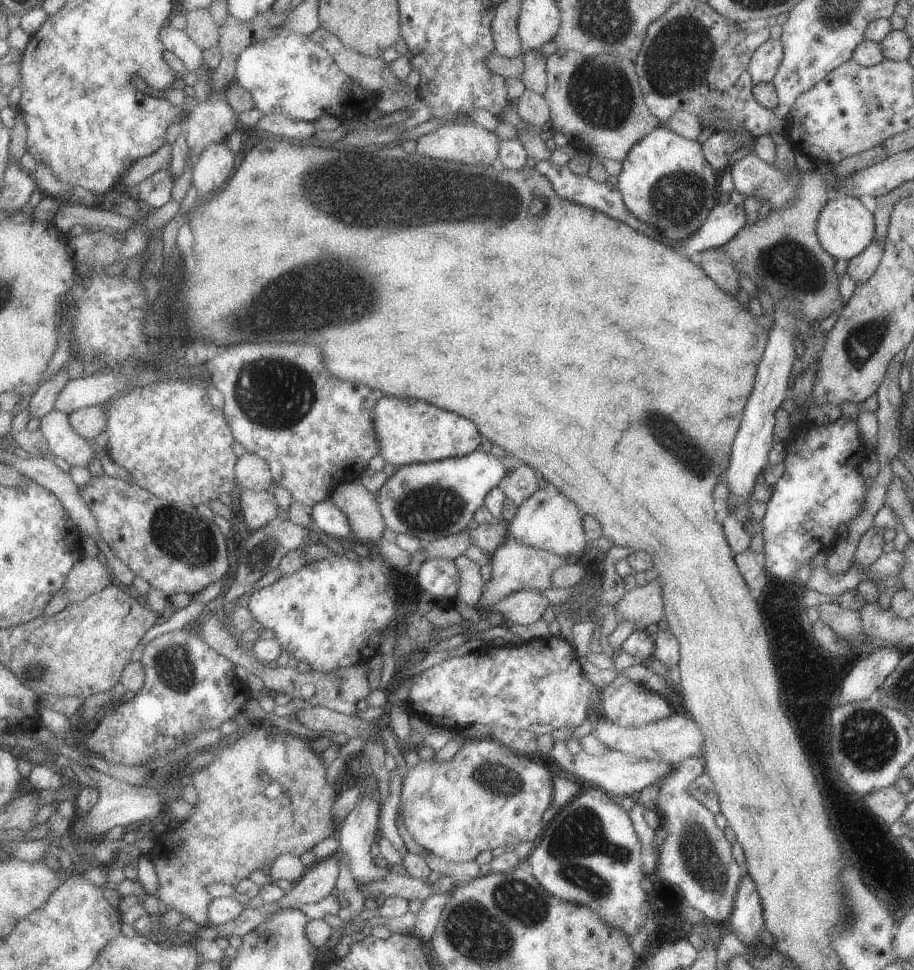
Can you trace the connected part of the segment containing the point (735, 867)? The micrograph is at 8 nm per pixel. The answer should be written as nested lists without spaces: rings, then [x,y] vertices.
[[[688,758],[675,765],[674,772],[658,783],[660,827],[667,830],[667,838],[659,848],[655,876],[680,888],[685,903],[700,910],[705,922],[719,925],[732,914],[740,883],[740,865],[734,860],[732,843],[728,842],[724,830],[714,821],[715,814],[688,792],[690,784],[704,772],[702,759]]]

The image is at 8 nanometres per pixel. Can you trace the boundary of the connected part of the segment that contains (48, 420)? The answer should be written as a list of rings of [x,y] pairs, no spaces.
[[[54,410],[43,418],[41,429],[48,437],[55,456],[65,459],[71,466],[90,466],[99,449],[84,438],[71,421],[71,415]]]

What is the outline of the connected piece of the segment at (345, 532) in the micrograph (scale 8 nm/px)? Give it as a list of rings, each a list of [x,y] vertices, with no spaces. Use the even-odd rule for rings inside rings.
[[[331,498],[315,505],[311,513],[319,527],[333,537],[344,541],[353,539],[352,522],[348,513],[338,508]]]

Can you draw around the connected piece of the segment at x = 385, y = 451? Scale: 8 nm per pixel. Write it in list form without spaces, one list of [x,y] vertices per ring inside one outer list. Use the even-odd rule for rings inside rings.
[[[388,396],[378,402],[376,414],[378,436],[382,445],[381,454],[386,462],[396,468],[468,456],[476,452],[484,442],[484,434],[475,422],[424,400],[400,400]]]

